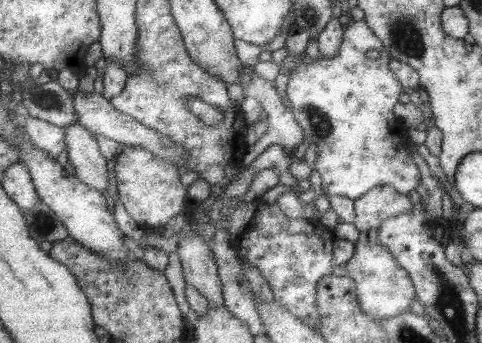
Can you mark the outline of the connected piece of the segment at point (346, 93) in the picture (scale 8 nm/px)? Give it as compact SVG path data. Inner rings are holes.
M363 20L348 21L343 34L343 43L333 59L318 58L313 63L298 62L290 69L286 96L291 102L289 108L295 122L303 130L303 136L309 143L315 143L316 159L314 169L319 173L321 187L325 193L355 200L374 187L389 185L396 193L407 194L415 190L419 174L415 164L409 160L403 146L409 142L408 129L401 126L393 114L397 96L401 94L401 83L391 72L390 54L379 42L379 38L366 26ZM375 51L375 58L368 58L367 53Z

